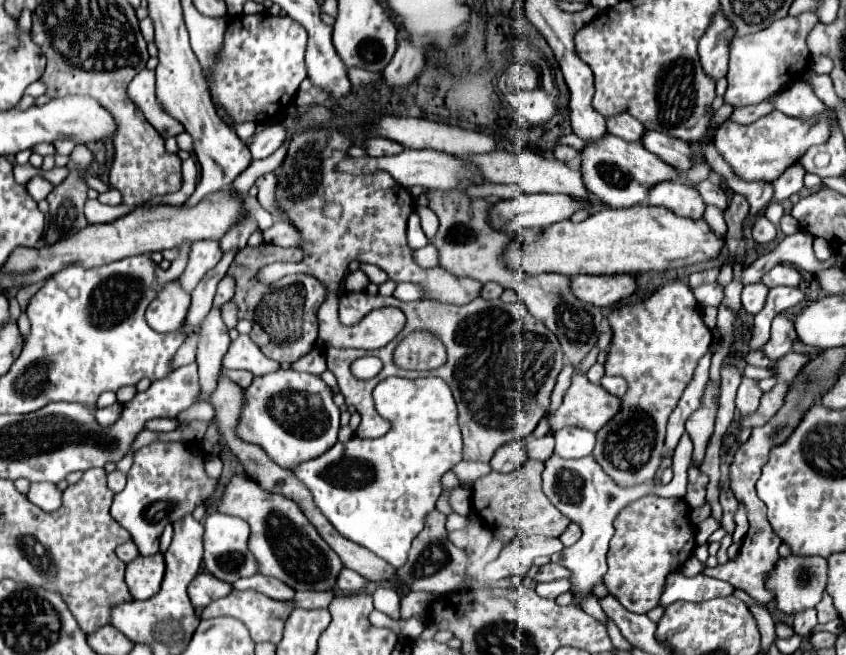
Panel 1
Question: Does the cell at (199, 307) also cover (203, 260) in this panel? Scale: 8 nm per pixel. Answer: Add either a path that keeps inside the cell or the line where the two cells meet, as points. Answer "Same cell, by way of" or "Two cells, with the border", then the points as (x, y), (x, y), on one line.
Two cells, with the border (191, 294), (193, 289), (199, 284), (199, 281), (207, 274), (207, 271), (217, 266), (224, 252)

